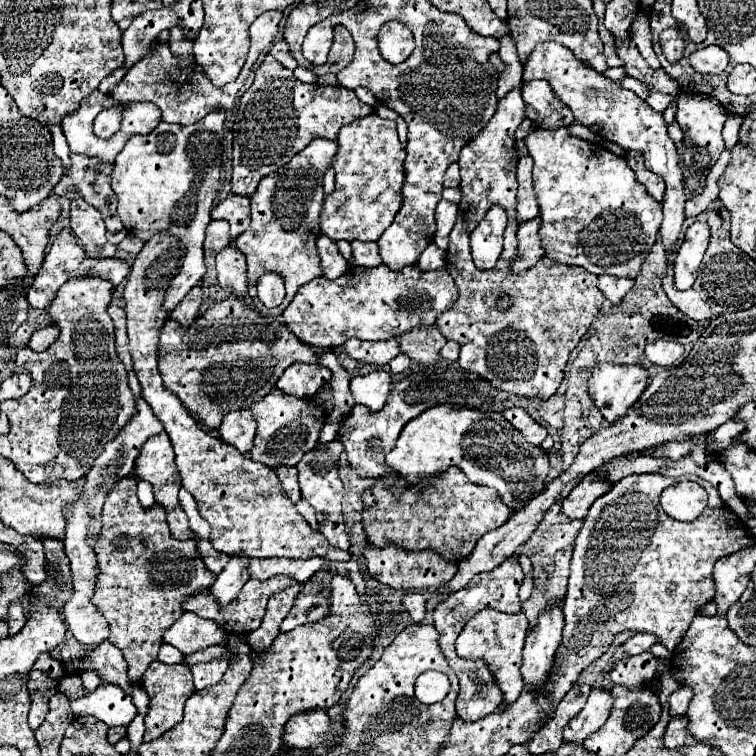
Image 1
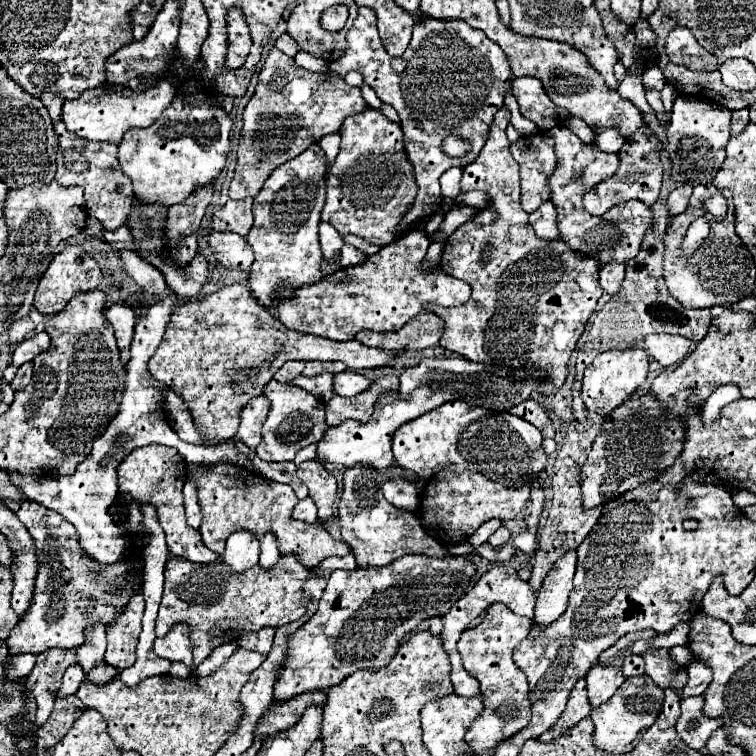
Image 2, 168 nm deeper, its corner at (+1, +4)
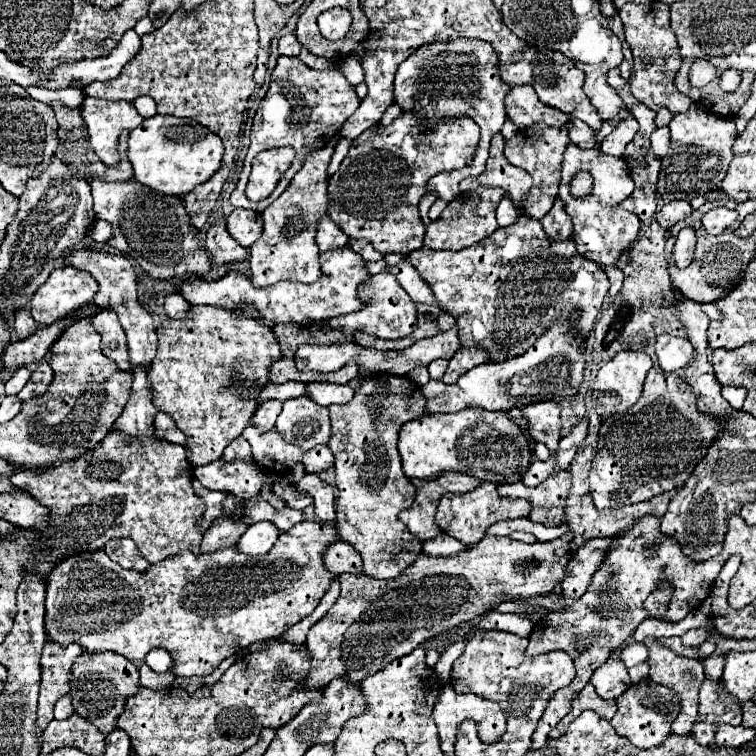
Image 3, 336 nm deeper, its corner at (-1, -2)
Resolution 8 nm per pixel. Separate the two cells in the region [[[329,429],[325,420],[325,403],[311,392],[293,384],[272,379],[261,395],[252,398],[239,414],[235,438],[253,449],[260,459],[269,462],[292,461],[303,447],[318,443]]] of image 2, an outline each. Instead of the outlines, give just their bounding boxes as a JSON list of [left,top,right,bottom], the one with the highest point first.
[[255,379,329,461],[235,394,269,449]]

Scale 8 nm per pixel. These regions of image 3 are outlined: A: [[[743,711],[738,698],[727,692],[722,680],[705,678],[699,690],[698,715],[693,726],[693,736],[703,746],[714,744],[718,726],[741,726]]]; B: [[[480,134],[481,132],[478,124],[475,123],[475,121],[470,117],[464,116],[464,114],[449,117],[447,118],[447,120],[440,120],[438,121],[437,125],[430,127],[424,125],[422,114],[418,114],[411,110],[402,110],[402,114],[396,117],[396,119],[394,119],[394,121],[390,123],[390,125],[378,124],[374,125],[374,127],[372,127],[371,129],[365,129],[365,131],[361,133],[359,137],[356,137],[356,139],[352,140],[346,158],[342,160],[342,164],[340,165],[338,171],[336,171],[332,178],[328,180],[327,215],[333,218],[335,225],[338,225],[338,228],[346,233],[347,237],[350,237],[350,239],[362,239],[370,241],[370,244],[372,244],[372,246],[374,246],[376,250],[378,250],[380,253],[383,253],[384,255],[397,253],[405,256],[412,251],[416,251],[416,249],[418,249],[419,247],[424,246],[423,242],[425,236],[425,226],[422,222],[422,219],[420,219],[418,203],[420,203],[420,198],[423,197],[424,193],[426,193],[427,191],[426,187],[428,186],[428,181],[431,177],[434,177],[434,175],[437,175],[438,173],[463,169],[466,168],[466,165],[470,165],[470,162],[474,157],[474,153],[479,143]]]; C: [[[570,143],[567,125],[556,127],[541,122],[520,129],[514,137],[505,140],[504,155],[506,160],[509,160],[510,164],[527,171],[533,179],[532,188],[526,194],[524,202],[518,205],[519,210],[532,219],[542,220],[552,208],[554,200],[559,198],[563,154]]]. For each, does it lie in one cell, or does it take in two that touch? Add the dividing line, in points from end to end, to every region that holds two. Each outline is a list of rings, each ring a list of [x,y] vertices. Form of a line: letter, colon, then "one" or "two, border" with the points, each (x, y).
A: one
B: one
C: one

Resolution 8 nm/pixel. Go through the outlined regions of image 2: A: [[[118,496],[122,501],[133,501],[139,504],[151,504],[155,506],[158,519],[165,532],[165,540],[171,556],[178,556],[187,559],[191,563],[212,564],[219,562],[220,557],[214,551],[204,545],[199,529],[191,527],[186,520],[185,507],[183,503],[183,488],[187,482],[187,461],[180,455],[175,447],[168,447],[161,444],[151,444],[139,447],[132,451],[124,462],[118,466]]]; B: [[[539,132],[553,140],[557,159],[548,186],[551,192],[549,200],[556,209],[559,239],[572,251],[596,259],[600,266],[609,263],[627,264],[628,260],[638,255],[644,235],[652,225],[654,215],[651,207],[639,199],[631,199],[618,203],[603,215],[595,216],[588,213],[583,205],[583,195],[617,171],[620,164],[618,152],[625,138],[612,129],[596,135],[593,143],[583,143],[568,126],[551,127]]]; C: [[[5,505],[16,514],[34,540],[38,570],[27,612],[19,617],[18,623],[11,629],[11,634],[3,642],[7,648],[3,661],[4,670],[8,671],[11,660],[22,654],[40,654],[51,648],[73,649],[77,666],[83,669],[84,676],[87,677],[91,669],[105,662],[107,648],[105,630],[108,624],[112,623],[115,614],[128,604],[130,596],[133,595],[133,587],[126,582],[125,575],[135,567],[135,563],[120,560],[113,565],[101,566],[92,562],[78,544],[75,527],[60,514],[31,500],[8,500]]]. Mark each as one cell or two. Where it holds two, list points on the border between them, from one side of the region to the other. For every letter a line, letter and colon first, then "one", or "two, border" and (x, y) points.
A: one
B: two, border (593, 143), (605, 152), (615, 152), (617, 154)
C: two, border (106, 626), (97, 619), (90, 621), (83, 628), (82, 641), (72, 648)

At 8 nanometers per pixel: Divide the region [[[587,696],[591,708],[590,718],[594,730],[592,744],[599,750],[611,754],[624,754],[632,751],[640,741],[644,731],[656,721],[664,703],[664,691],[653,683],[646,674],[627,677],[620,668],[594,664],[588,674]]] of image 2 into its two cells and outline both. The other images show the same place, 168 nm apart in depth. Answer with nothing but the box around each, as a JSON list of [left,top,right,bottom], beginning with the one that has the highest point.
[[585,664,625,710],[591,674,664,754]]

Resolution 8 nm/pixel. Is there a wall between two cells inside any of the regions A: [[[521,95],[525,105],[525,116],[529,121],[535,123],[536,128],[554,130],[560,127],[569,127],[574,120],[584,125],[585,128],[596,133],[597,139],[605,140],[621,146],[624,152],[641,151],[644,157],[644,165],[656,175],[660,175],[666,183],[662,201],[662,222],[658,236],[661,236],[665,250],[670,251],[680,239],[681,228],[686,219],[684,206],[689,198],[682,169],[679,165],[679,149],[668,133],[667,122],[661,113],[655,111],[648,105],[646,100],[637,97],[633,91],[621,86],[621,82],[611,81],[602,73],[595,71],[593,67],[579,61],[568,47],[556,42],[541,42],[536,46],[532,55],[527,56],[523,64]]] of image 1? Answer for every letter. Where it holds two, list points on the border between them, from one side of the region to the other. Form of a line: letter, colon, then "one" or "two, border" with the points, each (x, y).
A: two, border (522, 82), (531, 79), (544, 79), (552, 92), (572, 112), (574, 119)

